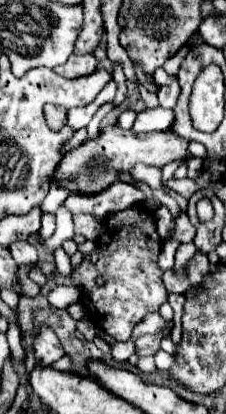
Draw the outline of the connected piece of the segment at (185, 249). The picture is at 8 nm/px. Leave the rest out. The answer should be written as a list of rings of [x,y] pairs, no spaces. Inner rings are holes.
[[[192,242],[188,244],[180,244],[176,250],[176,262],[174,262],[174,272],[176,274],[184,274],[188,262],[192,260],[192,256],[196,254],[196,246]]]

